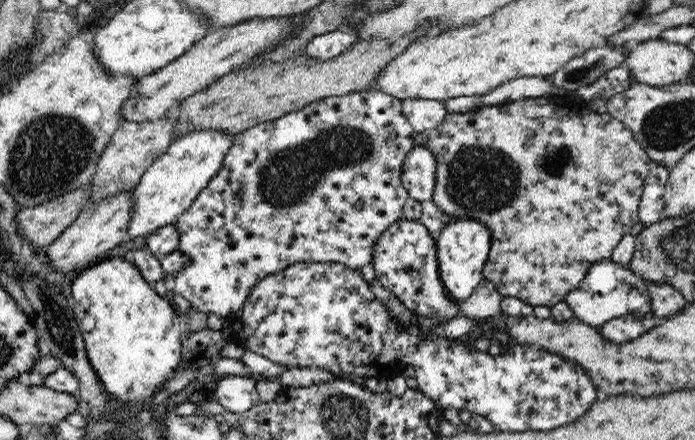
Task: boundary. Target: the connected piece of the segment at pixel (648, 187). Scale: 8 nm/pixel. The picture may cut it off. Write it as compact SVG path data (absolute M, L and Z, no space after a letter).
M652 165L643 183L639 202L638 220L645 226L658 222L663 217L666 203L663 200L669 179L669 169L664 165Z

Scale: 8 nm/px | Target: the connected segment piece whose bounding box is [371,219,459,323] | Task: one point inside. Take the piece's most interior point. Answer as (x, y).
(404, 258)

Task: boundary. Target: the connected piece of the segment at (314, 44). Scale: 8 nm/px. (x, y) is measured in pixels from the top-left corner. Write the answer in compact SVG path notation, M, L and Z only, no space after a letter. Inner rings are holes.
M339 29L310 39L302 54L305 58L326 62L342 55L348 51L356 42L358 37L354 29Z

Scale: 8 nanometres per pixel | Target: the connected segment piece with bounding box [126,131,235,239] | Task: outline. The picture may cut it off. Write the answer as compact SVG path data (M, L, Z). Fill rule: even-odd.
M194 131L174 140L142 174L139 184L131 192L132 210L126 226L128 237L144 237L163 226L174 224L218 172L234 138L234 135L220 131Z

